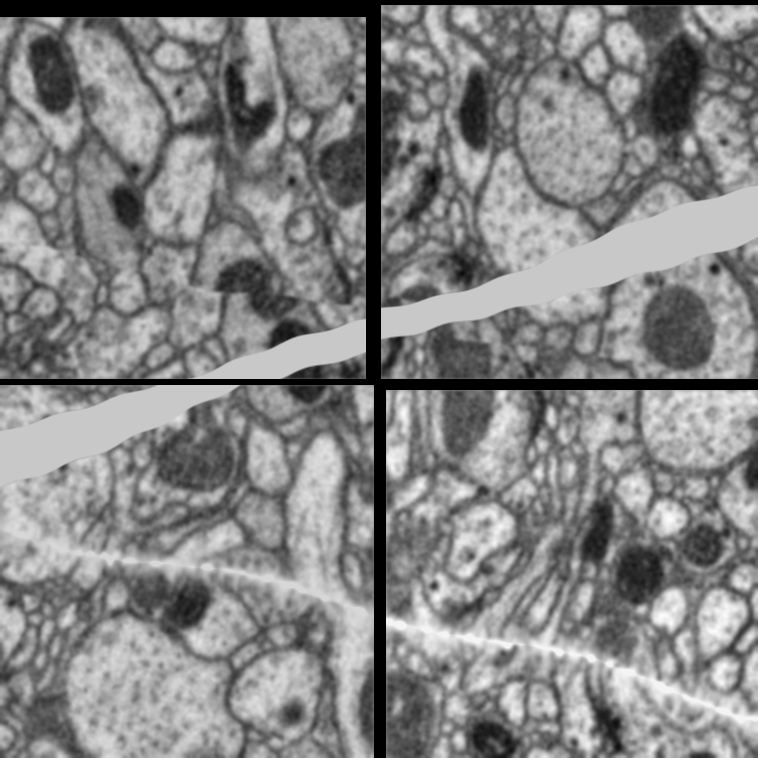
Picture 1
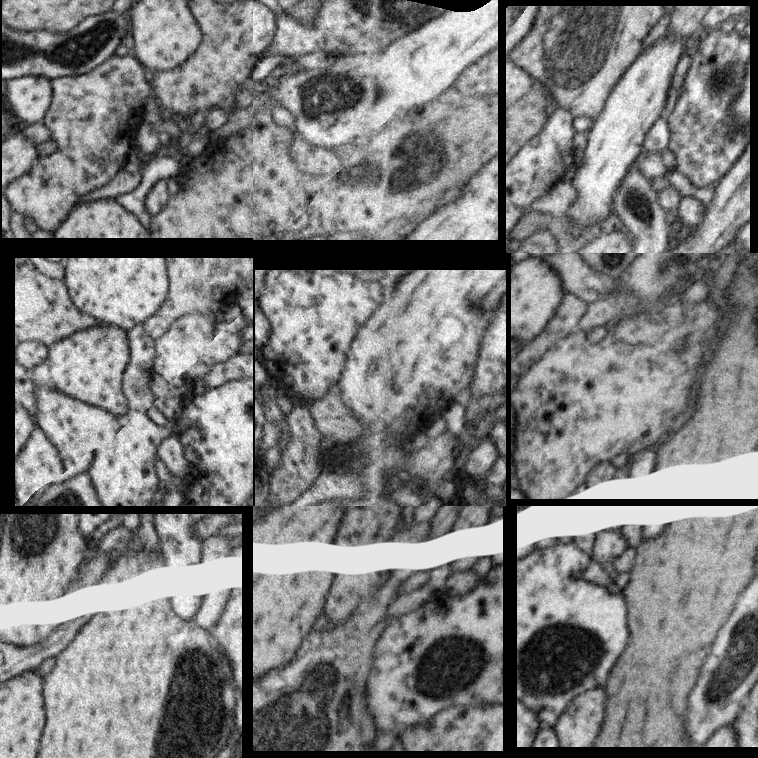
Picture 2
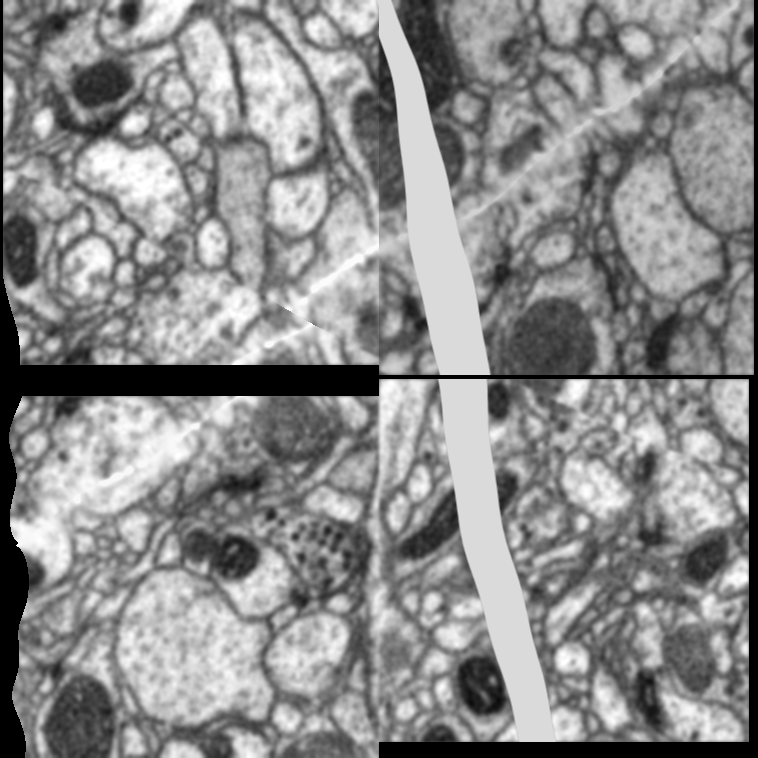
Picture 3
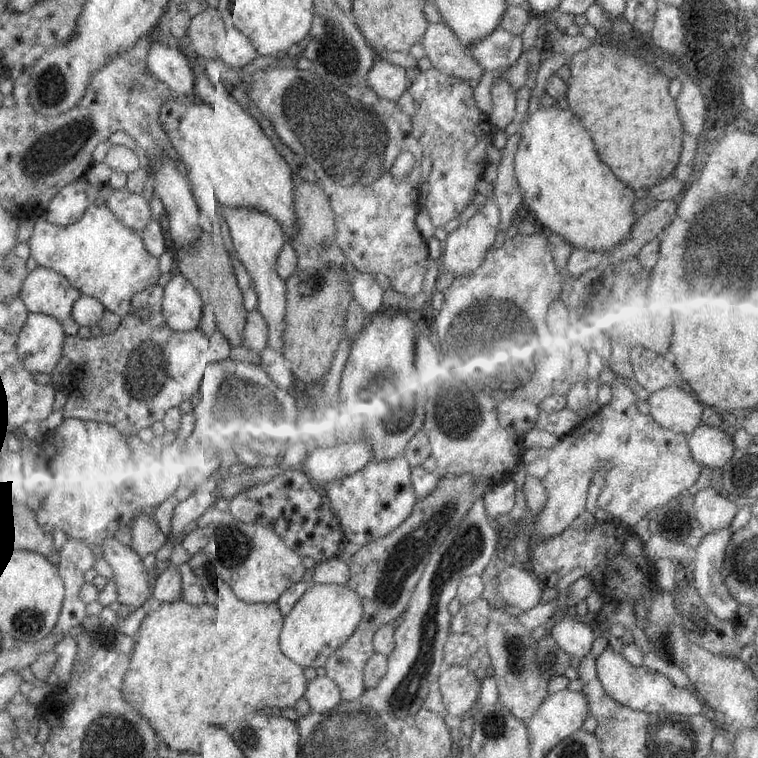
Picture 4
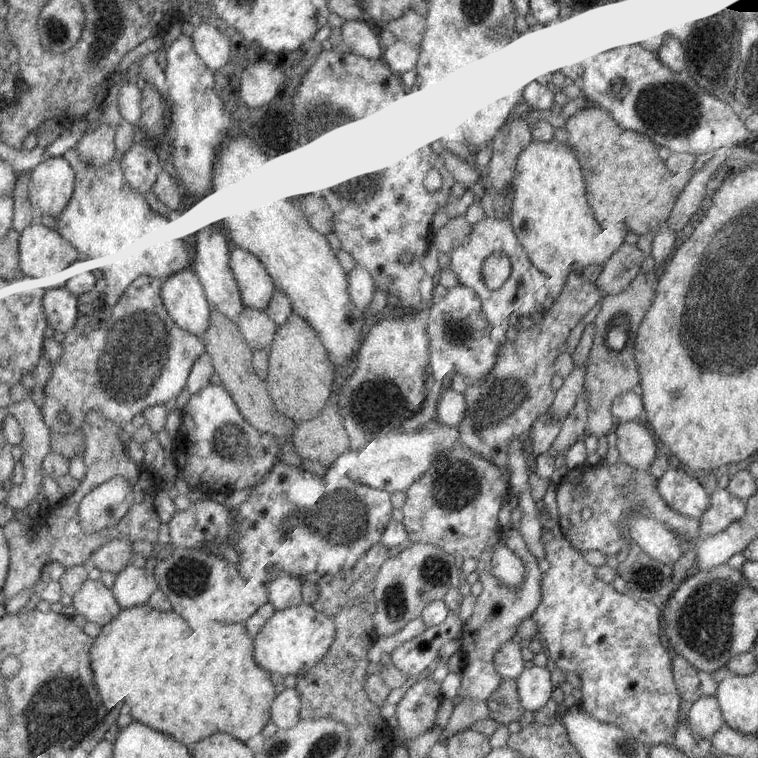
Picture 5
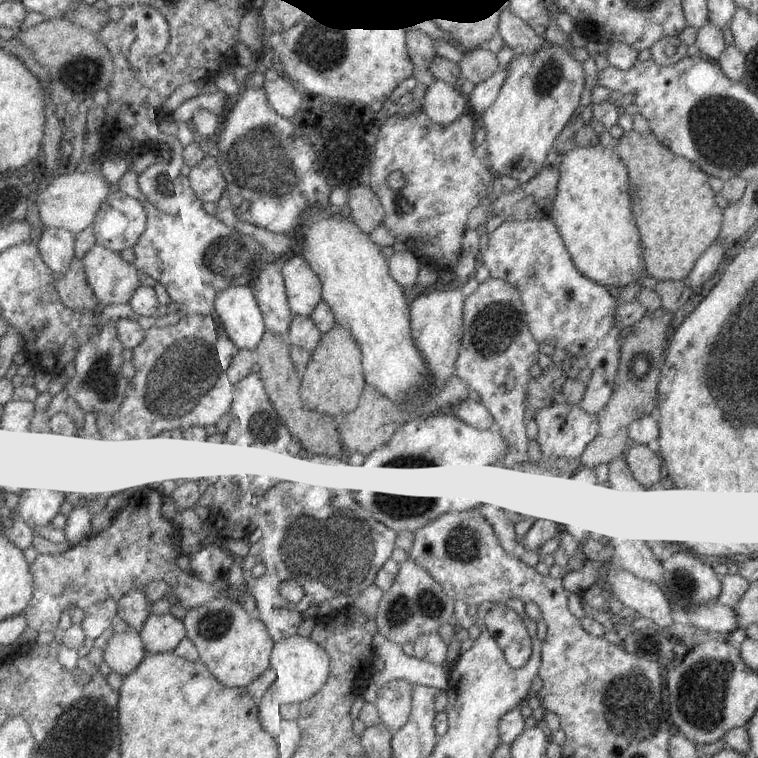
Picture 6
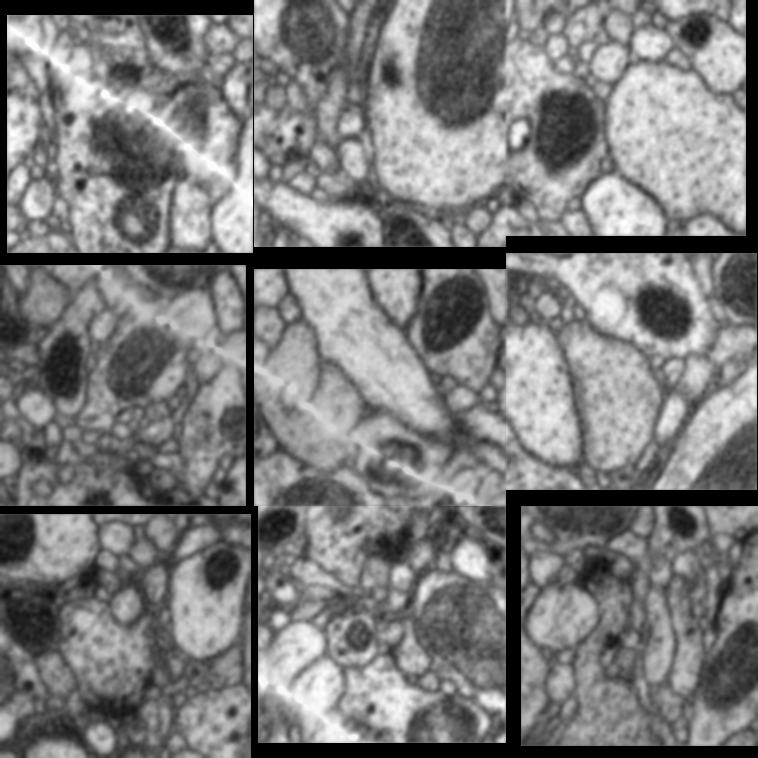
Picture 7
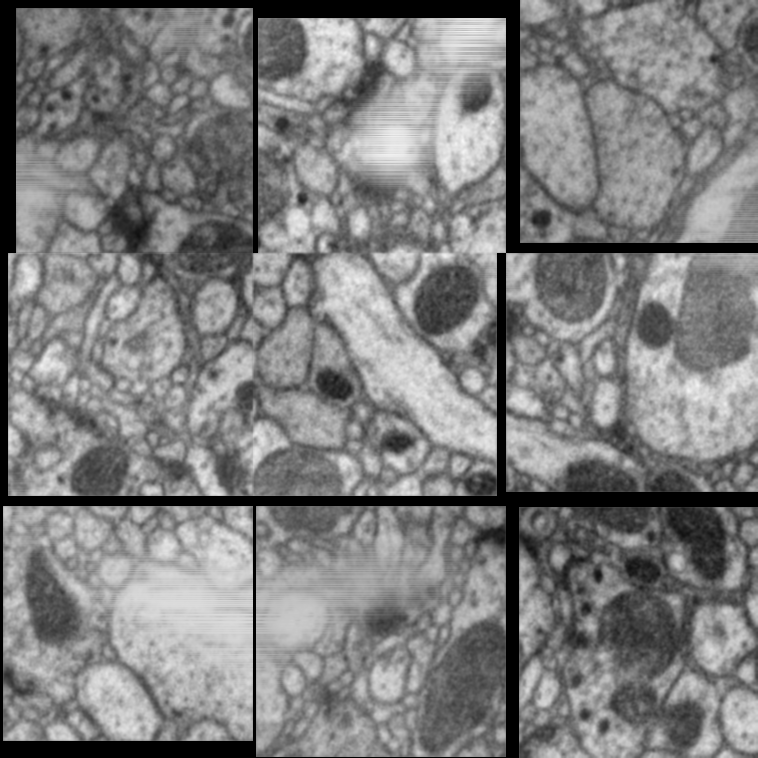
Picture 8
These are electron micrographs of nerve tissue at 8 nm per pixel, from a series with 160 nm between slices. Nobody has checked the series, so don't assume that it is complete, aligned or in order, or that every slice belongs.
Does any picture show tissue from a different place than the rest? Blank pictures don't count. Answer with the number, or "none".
2

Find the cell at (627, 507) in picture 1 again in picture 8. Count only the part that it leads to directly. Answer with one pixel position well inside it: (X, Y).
(607, 402)

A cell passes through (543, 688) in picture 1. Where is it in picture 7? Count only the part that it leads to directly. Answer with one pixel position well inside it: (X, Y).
(36, 204)

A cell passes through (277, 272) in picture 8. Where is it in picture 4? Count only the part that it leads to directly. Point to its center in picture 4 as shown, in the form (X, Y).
(258, 238)

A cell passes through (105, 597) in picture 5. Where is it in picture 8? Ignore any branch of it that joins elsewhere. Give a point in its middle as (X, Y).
(116, 570)

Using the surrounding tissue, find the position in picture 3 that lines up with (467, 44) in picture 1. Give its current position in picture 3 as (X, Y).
(621, 67)

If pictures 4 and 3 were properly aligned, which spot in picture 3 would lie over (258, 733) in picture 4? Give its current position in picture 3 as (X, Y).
(229, 746)

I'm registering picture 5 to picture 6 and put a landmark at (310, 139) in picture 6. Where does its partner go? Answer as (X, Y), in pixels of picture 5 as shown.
(239, 97)

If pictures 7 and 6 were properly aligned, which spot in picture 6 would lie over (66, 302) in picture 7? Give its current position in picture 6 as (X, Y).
(112, 313)

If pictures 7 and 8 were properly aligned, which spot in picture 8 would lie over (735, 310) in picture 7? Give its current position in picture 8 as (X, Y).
(757, 67)

